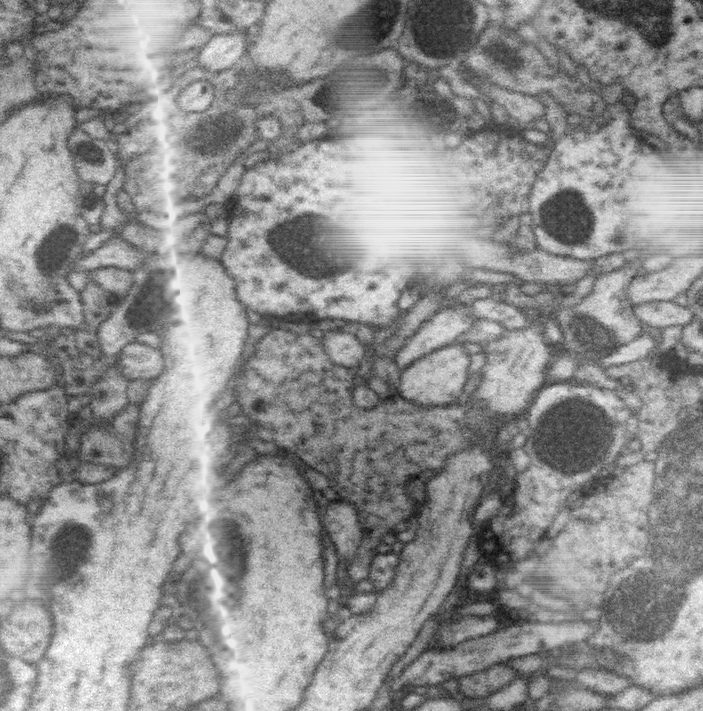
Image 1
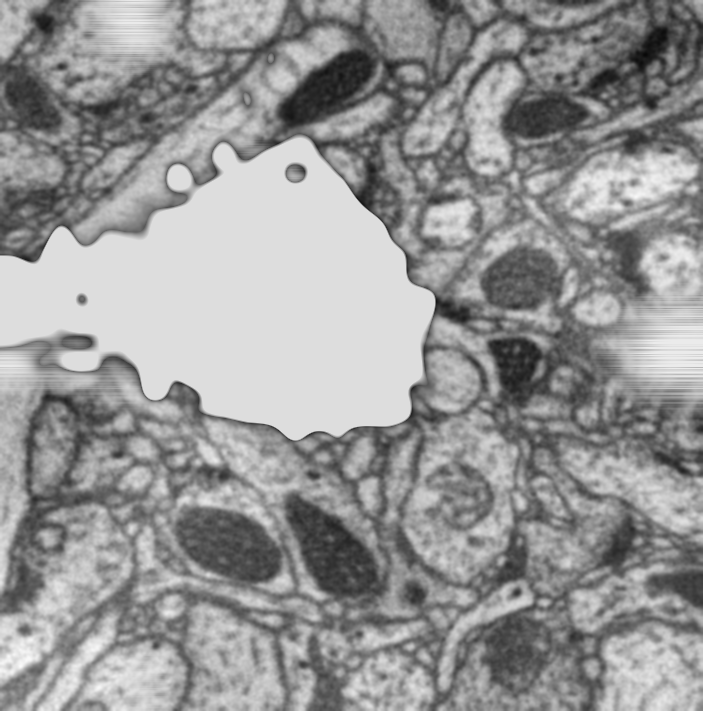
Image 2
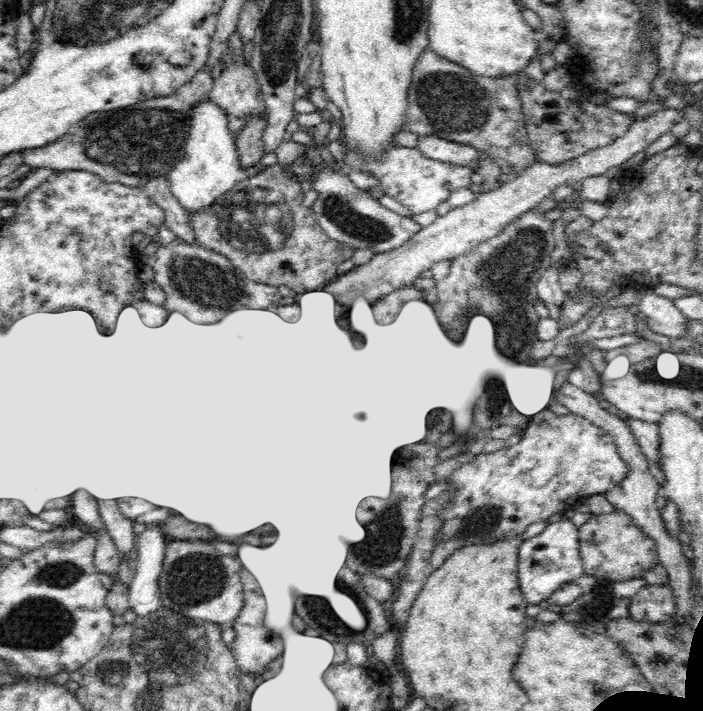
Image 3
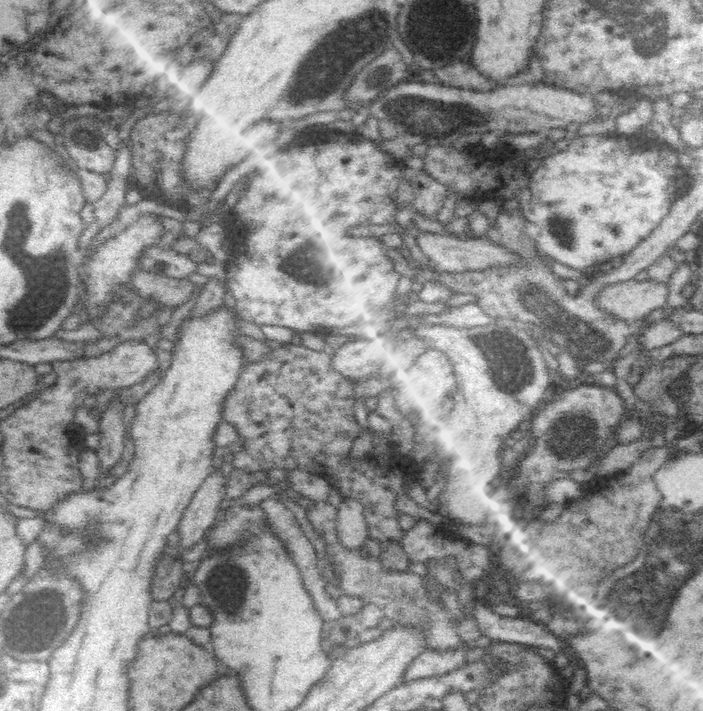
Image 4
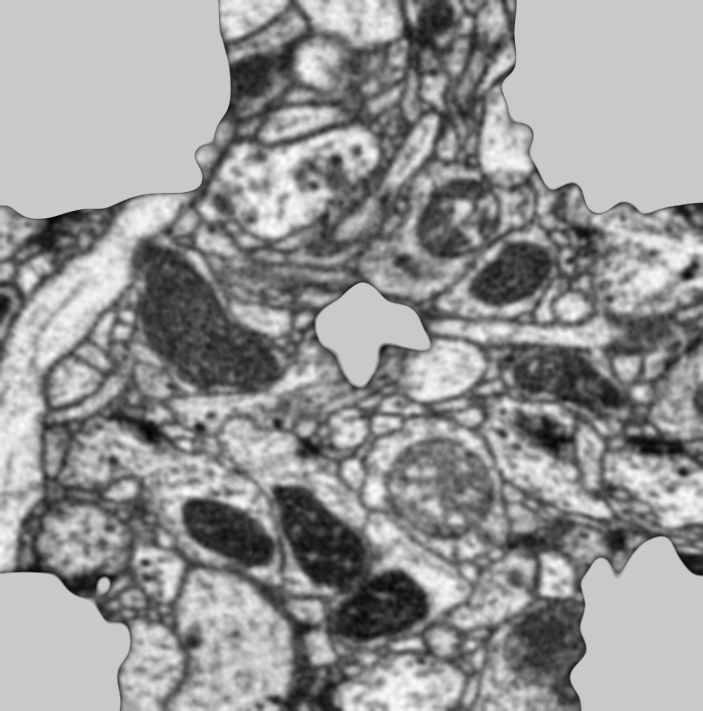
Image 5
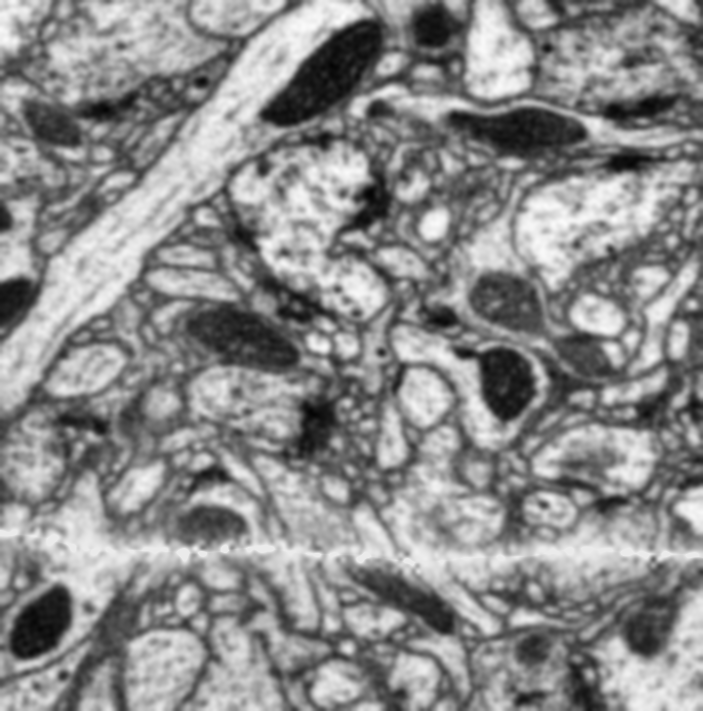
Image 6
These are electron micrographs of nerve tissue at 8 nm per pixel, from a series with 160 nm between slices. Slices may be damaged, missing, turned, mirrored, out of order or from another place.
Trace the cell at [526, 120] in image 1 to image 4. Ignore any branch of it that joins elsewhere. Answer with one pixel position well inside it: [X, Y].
[461, 75]

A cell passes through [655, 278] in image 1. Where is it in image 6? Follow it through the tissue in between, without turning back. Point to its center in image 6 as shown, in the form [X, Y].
[591, 314]

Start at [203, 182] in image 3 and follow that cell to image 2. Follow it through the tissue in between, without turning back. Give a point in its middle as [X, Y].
[489, 153]

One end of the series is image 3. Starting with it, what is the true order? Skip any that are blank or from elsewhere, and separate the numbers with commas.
3, 5, 2, 6, 4, 1

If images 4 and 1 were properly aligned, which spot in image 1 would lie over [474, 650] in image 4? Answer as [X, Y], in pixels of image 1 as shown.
[466, 633]

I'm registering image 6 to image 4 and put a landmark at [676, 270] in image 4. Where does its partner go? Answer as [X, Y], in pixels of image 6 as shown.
[660, 276]

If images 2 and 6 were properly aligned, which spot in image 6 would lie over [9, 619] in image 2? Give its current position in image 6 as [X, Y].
[28, 611]

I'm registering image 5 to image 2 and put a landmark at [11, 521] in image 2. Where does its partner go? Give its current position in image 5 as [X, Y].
[20, 507]

